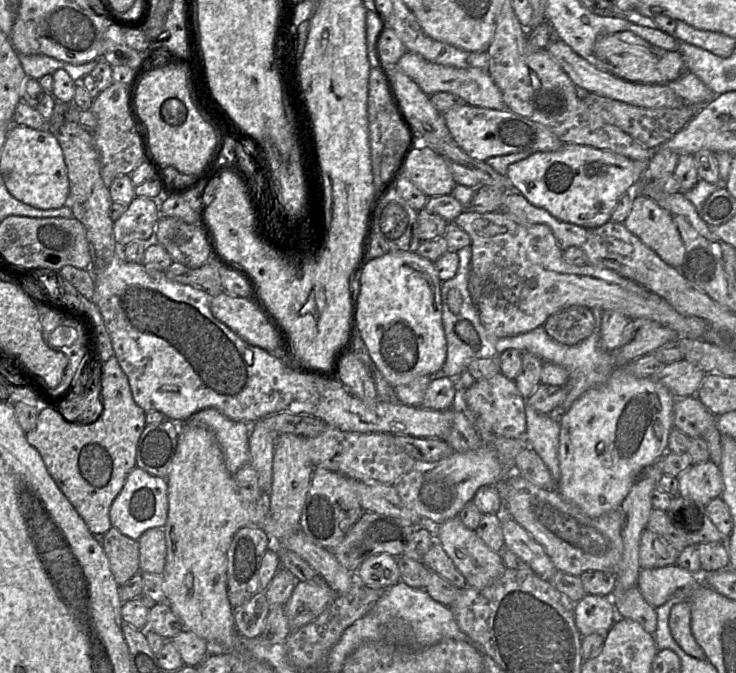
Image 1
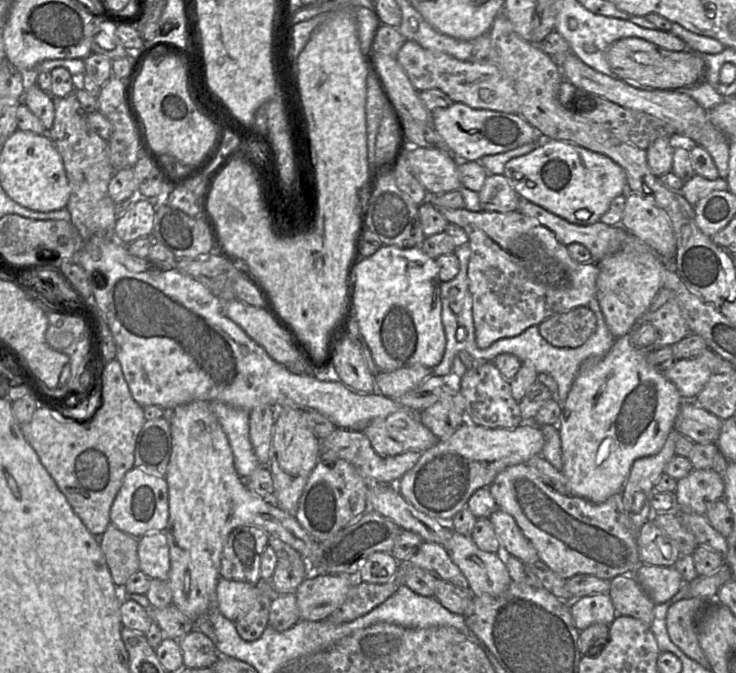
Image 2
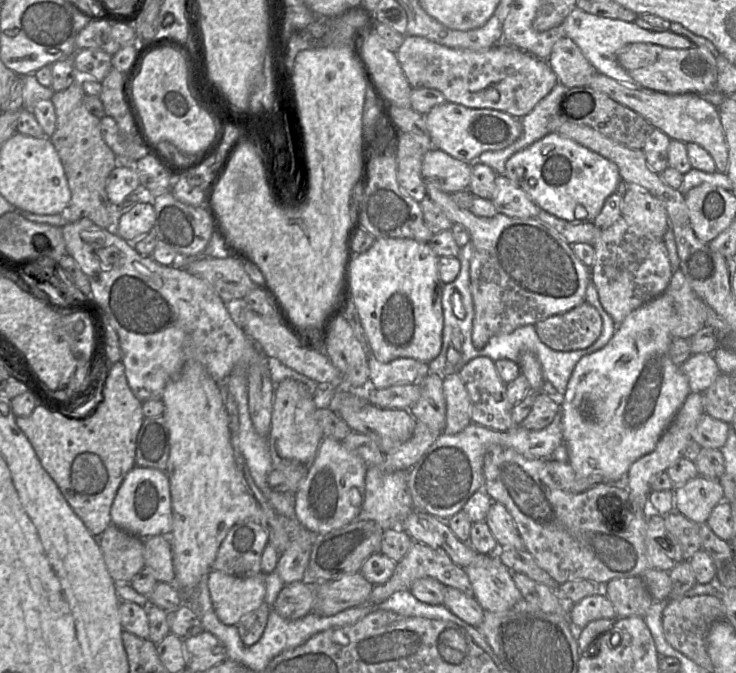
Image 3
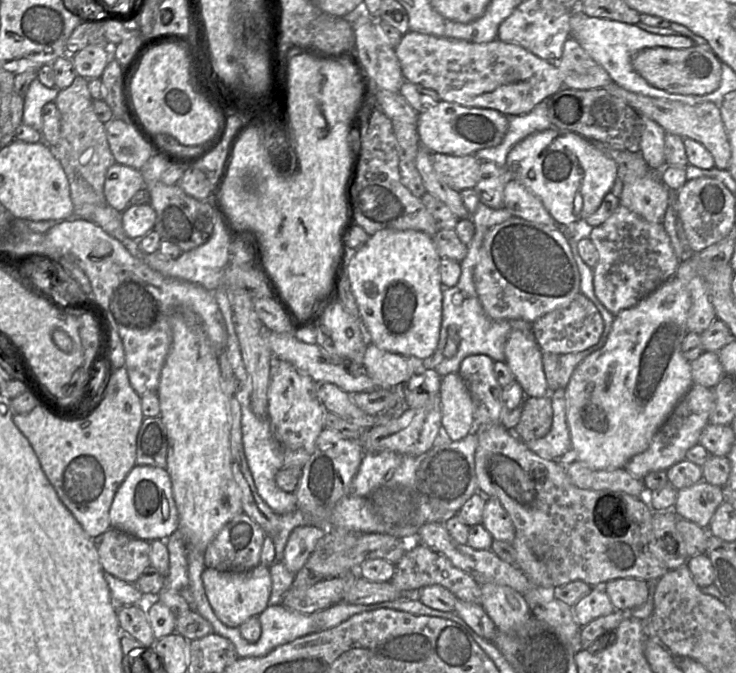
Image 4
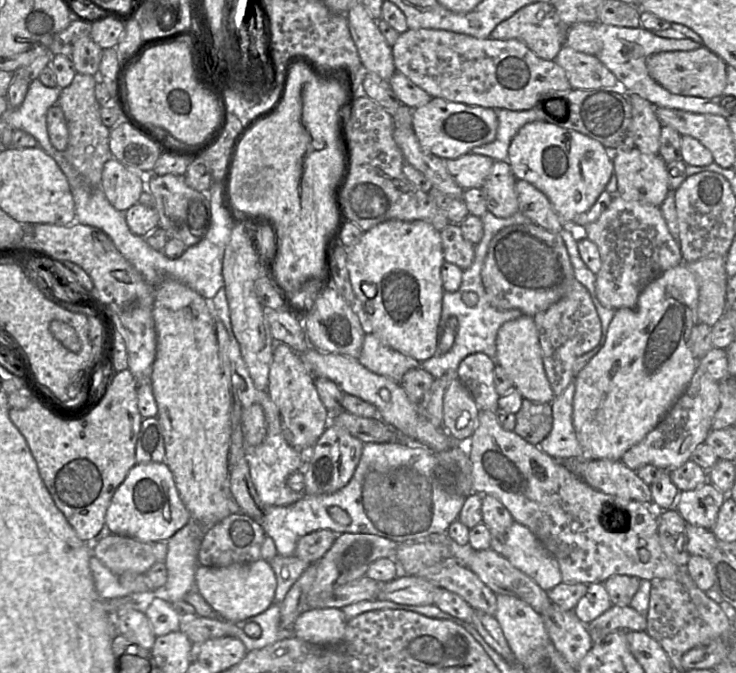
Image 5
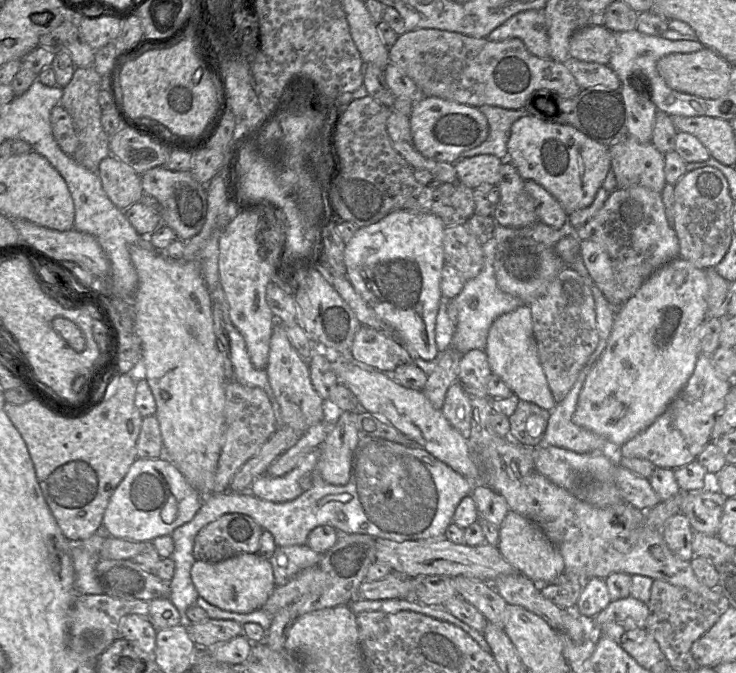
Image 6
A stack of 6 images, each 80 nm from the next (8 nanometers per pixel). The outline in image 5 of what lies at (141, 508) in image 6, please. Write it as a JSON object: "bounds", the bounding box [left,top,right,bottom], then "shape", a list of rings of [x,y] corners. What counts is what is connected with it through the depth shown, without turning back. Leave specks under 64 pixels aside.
{"bounds":[105,462,191,543],"shape":[[[165,462],[136,463],[115,490],[106,510],[105,525],[113,534],[155,543],[166,542],[190,519],[191,515],[180,499],[168,465]]]}

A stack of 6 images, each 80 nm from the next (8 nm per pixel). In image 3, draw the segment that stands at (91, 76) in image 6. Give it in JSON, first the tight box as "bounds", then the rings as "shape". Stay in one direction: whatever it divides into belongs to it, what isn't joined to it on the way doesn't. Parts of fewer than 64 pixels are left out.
{"bounds":[50,79,118,228],"shape":[[[81,79],[53,94],[51,101],[56,113],[56,128],[50,140],[60,157],[71,191],[69,206],[64,210],[67,211],[68,221],[88,218],[96,225],[107,228],[114,221],[116,205],[107,196],[106,184],[109,174],[118,165],[118,157],[102,137],[100,119],[85,107],[84,95]]]}

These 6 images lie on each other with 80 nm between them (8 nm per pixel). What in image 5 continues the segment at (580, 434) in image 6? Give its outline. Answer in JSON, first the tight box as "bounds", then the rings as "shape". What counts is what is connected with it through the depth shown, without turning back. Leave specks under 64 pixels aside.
{"bounds":[537,380,583,460],"shape":[[[572,380],[565,390],[555,396],[552,405],[552,429],[537,447],[555,460],[583,458],[572,422],[575,382]]]}

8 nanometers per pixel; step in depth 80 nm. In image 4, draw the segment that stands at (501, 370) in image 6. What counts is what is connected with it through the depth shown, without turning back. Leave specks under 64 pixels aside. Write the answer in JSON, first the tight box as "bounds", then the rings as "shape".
{"bounds":[505,331,549,397],"shape":[[[512,331],[505,344],[505,361],[526,397],[549,394],[542,352],[533,331]]]}

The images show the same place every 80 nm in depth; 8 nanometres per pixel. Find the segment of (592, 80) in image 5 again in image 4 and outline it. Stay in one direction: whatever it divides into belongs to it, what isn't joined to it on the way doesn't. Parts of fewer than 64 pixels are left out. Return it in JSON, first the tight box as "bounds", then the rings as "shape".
{"bounds":[552,37,612,90],"shape":[[[572,37],[563,46],[562,55],[552,62],[562,73],[565,87],[576,90],[605,88],[612,79]]]}

